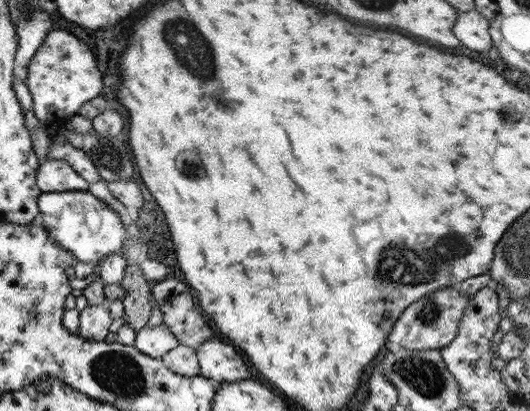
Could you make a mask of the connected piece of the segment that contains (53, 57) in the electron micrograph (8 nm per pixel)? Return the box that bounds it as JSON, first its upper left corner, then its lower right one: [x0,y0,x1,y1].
[25,26,102,124]

